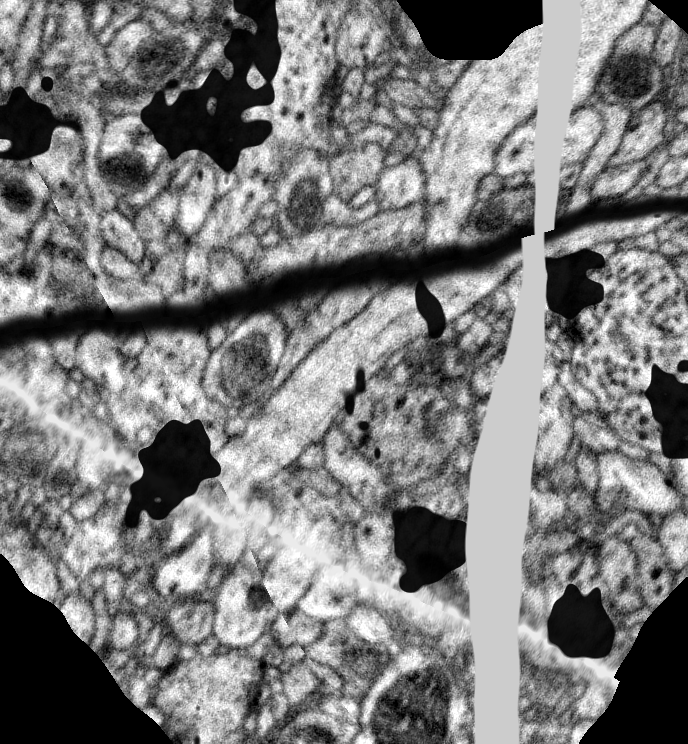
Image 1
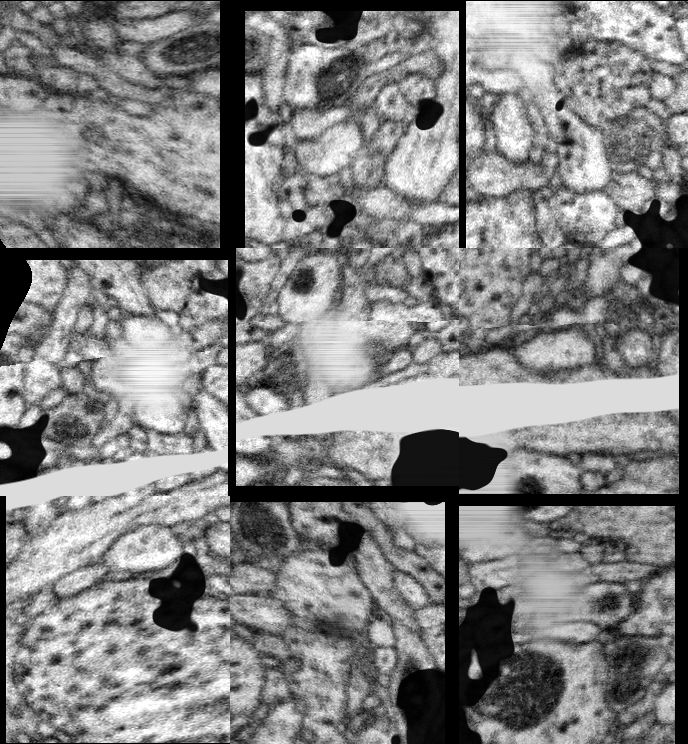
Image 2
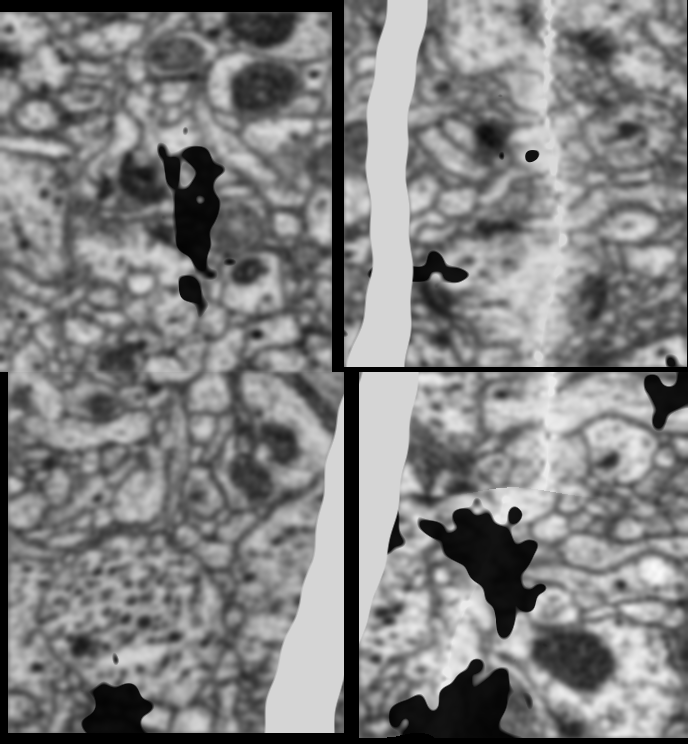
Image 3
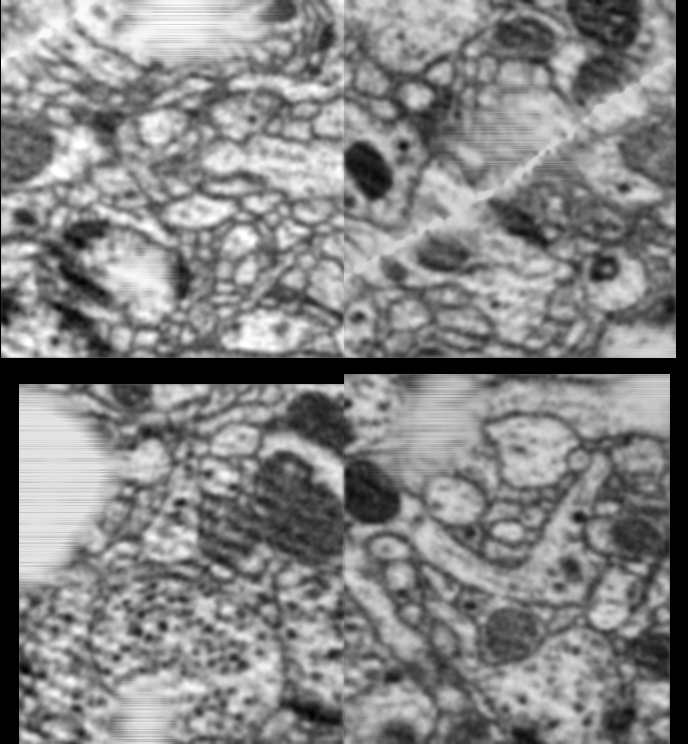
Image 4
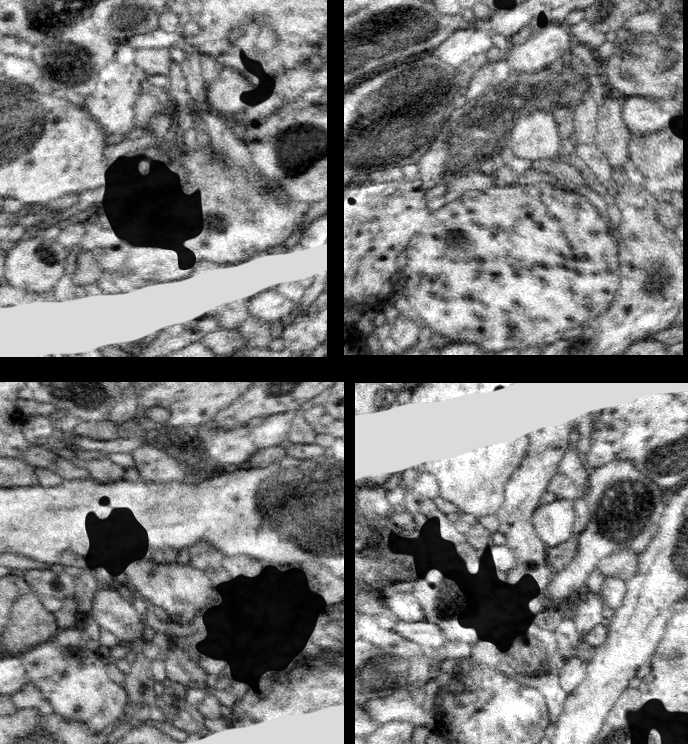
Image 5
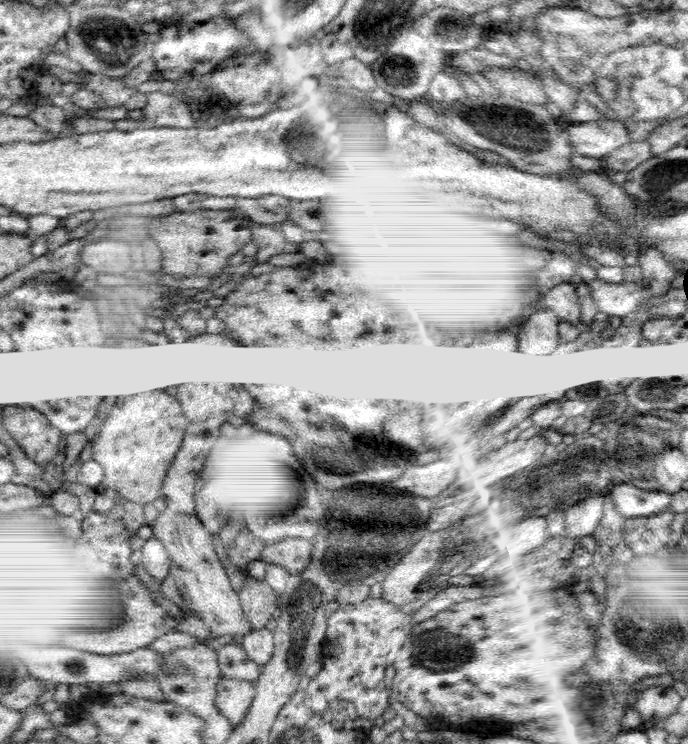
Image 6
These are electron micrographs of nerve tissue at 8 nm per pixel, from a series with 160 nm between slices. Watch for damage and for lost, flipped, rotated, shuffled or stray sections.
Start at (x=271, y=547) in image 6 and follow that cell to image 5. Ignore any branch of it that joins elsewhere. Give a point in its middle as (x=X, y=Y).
(x=624, y=563)

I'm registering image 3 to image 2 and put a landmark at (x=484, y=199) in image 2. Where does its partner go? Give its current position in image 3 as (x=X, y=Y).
(x=498, y=223)

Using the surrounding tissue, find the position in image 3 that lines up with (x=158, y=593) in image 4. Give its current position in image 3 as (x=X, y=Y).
(x=122, y=557)

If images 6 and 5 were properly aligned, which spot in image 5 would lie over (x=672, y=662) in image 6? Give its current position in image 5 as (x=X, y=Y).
(x=670, y=308)

